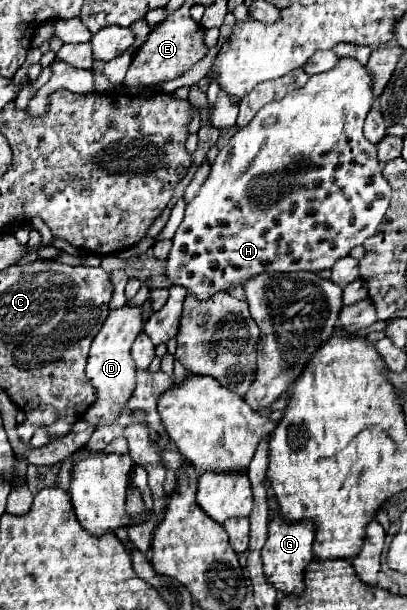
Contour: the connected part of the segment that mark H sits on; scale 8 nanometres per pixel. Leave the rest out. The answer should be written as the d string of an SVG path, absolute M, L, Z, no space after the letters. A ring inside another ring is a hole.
M345 56L345 58L339 58L335 68L331 68L329 72L313 74L305 86L289 92L279 102L267 104L263 110L257 112L257 116L245 128L239 128L233 134L233 138L229 140L229 144L225 148L221 148L217 160L211 166L209 178L201 186L199 194L187 204L185 218L175 232L173 248L171 248L171 254L167 260L167 272L165 272L173 280L173 284L181 284L191 294L195 294L199 300L205 300L207 296L211 296L219 290L225 290L231 284L241 284L243 280L247 280L247 276L253 276L255 272L295 272L295 270L319 272L323 268L331 268L335 264L335 260L347 256L351 248L361 246L369 236L373 236L377 232L377 226L383 220L383 216L389 208L389 200L391 200L391 188L381 174L381 164L377 160L377 148L363 136L363 122L365 122L365 116L369 114L373 102L375 102L375 92L373 92L371 72L357 58ZM273 190L279 192L279 198L275 202L269 202Z

